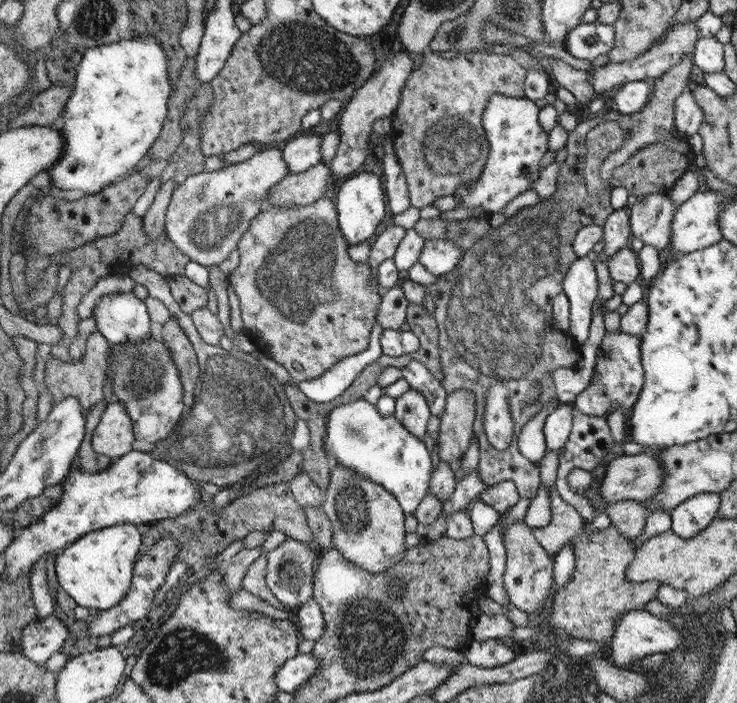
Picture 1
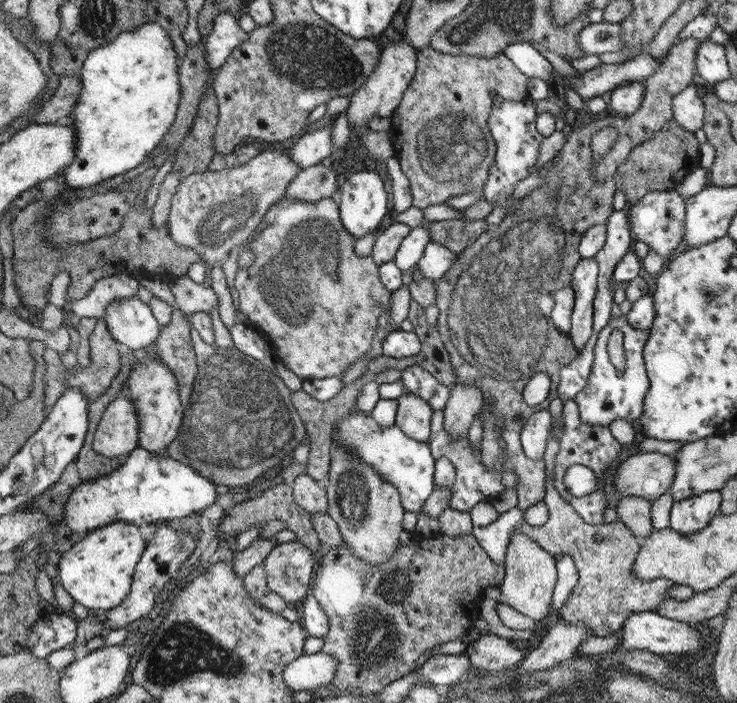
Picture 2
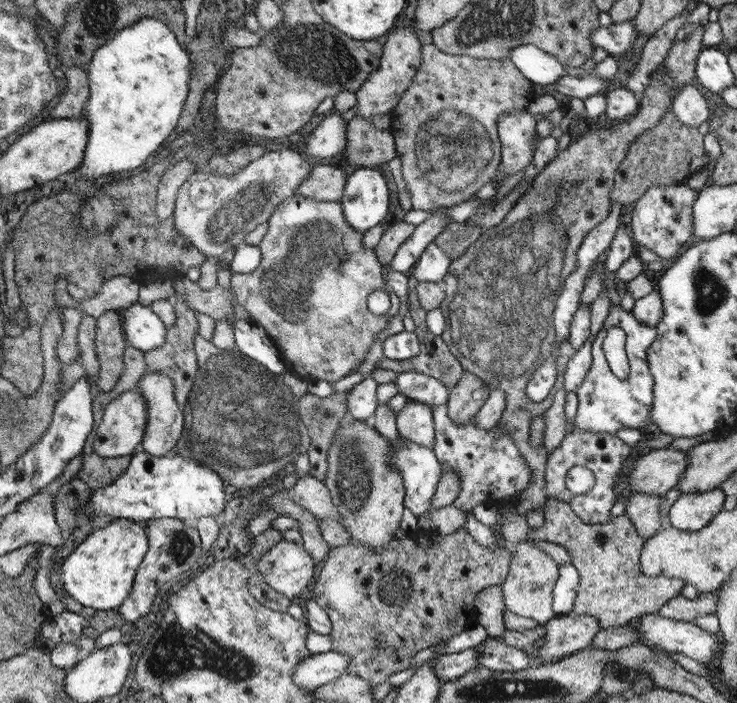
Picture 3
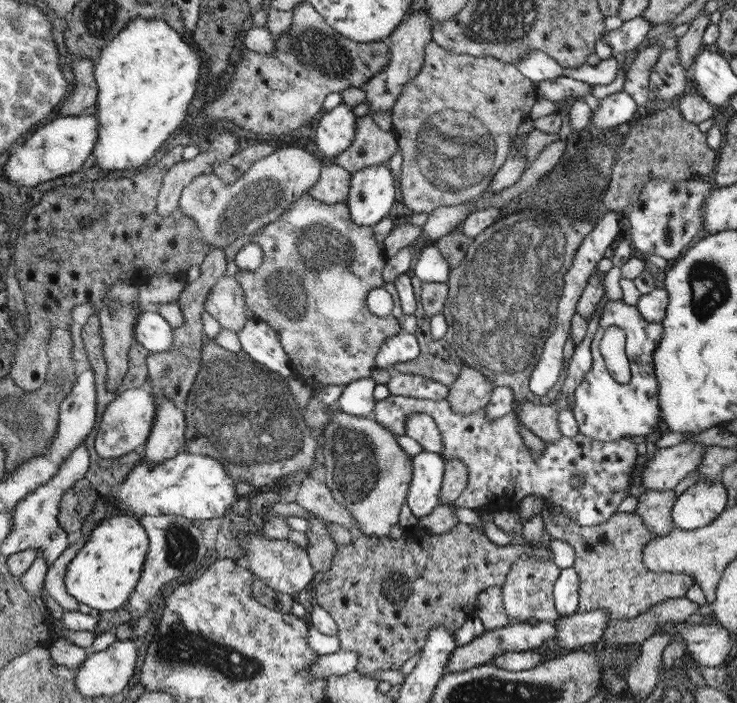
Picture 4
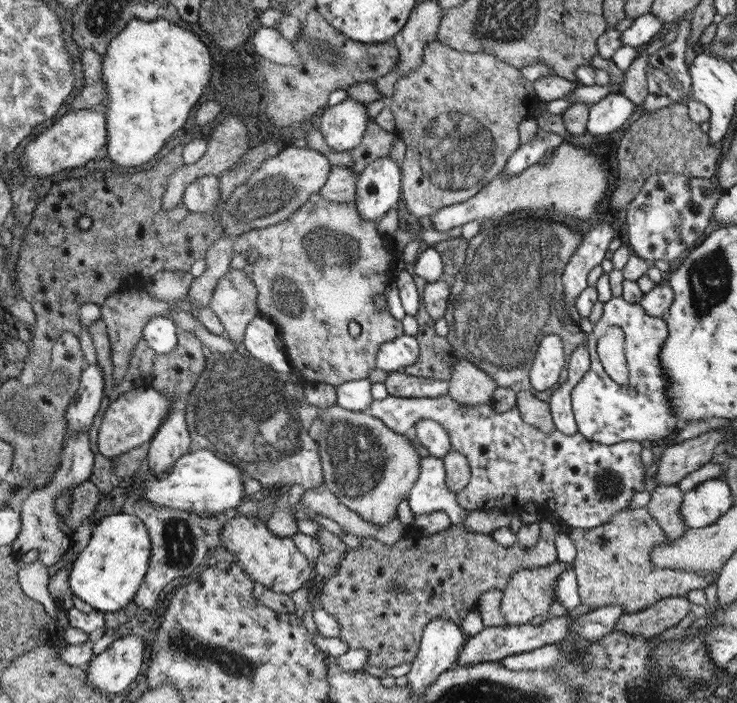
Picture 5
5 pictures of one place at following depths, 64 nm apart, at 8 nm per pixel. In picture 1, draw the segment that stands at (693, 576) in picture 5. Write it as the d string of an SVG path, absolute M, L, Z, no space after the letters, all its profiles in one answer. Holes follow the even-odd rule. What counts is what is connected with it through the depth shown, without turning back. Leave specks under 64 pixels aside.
M547 450L539 466L539 478L541 486L547 488L549 496L549 524L543 528L529 526L529 530L531 534L535 534L537 544L551 556L555 556L559 550L567 546L575 556L575 572L569 584L555 594L547 622L559 630L567 630L571 636L579 640L595 640L609 644L619 616L625 612L647 608L647 604L655 600L657 590L665 584L659 580L653 582L627 580L627 566L631 564L631 560L635 560L637 550L633 540L623 538L621 532L611 524L607 528L589 530L579 512L557 494L555 486L557 466L559 466L559 450Z

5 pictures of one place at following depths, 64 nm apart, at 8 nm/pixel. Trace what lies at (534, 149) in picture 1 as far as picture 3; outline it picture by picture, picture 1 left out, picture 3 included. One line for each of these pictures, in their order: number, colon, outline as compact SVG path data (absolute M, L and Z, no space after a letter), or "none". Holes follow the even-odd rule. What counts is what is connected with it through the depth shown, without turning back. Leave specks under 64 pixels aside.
2: M525 100L525 102L495 102L495 108L491 110L491 118L489 118L489 130L491 136L495 140L495 164L491 164L489 176L487 176L487 184L483 186L485 198L491 200L493 204L501 204L511 192L513 186L525 178L537 160L539 154L539 144L543 142L543 136L537 134L535 130L535 106L533 100Z
3: M527 110L515 116L499 118L499 140L503 144L501 166L497 168L499 174L505 172L511 176L531 162L531 136L535 130L533 124L533 116Z

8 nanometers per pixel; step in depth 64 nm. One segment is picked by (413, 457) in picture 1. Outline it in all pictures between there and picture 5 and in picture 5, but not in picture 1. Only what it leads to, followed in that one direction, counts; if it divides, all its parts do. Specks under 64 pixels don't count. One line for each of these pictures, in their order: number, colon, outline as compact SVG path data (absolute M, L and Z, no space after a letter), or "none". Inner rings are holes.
2: M349 414L339 424L339 442L347 450L355 450L365 464L373 466L375 472L379 472L389 484L399 488L399 496L403 502L403 508L409 512L419 514L429 500L431 492L435 492L435 458L429 454L429 444L415 442L407 438L397 426L391 426L387 430L369 430L367 420L369 416L361 414Z
3: M409 444L407 448L397 448L395 450L395 466L399 468L403 476L403 486L405 486L405 506L415 514L429 514L433 504L433 496L437 492L439 480L443 476L443 466L437 462L433 450Z
4: M421 452L413 456L411 462L413 478L407 494L407 506L411 508L415 518L431 514L433 508L443 506L443 476L445 476L445 460L439 454Z
5: M423 458L419 468L419 480L407 496L413 516L445 512L451 524L461 522L467 514L465 508L457 504L455 492L447 488L447 474L441 458Z

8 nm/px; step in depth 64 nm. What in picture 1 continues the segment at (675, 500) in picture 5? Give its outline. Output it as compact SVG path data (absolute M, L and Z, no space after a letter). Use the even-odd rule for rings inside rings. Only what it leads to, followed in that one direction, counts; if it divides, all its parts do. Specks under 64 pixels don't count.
M619 500L607 506L611 526L615 526L623 538L635 540L645 532L647 504L639 500Z

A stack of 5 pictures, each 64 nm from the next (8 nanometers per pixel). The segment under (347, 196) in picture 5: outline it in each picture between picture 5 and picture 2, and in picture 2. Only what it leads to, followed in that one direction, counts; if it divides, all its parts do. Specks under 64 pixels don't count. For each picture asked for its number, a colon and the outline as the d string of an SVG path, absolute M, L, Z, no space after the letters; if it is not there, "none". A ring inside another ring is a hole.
2: M321 164L305 168L287 188L285 198L299 198L303 202L319 202L331 198L341 188L339 174Z
3: M313 166L313 174L299 186L299 196L313 198L317 202L339 202L349 174L333 166Z
4: M325 164L317 180L319 184L315 184L307 194L315 200L321 200L323 204L347 204L351 176L353 174L341 166Z

